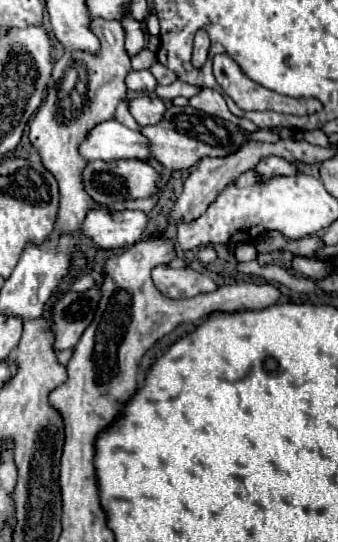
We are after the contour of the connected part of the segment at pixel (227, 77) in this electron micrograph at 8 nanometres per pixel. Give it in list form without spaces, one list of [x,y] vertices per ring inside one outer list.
[[[218,54],[214,58],[214,76],[218,80],[218,84],[222,86],[224,94],[228,94],[238,108],[242,110],[274,110],[274,112],[282,112],[282,114],[296,114],[296,116],[304,116],[304,114],[314,114],[322,108],[322,104],[314,98],[290,98],[290,96],[284,96],[284,94],[276,94],[260,84],[256,84],[254,80],[250,80],[242,70],[240,66],[226,54]]]

